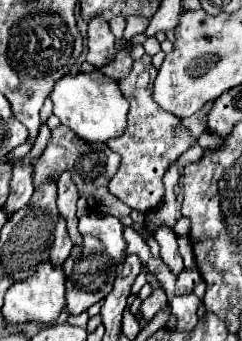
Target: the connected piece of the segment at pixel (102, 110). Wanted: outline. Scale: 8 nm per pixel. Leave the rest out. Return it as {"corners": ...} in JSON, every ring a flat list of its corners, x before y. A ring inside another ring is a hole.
{"corners":[[94,70,90,74,78,72,76,76,66,74,54,86,50,98,54,102,54,114,60,118,60,122,88,144,106,144,108,140,122,136,126,130,128,102,122,98,118,80,108,78,100,70]]}

